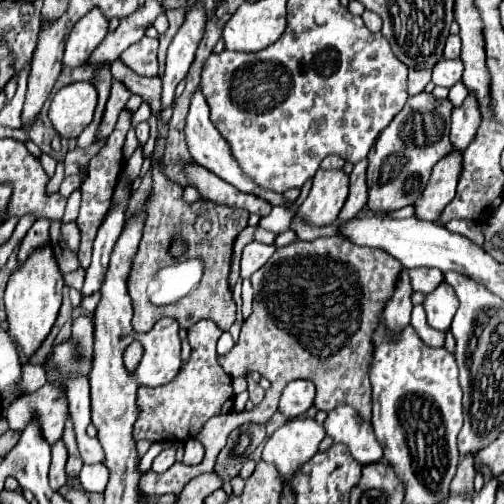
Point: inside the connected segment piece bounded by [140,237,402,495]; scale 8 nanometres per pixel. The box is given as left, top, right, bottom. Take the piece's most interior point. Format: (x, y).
(316, 303)

